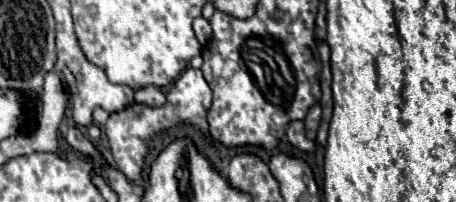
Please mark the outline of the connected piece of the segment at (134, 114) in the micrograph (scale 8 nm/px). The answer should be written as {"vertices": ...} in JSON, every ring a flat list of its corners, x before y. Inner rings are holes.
{"vertices":[[185,69,183,75,175,81,175,85,171,87,169,95,167,95,167,103,163,107,147,107,147,105,131,105,115,115,109,117,109,121,105,123,105,133,109,137,111,143,111,153,115,157,117,167,125,173,125,177,135,183,135,185,145,185,145,179,141,179,141,167,143,167,143,159,149,151,149,141,155,133,173,127,179,121,185,121,201,131,209,131,205,115,211,107,211,89,207,85,207,81,203,79,201,69]]}

